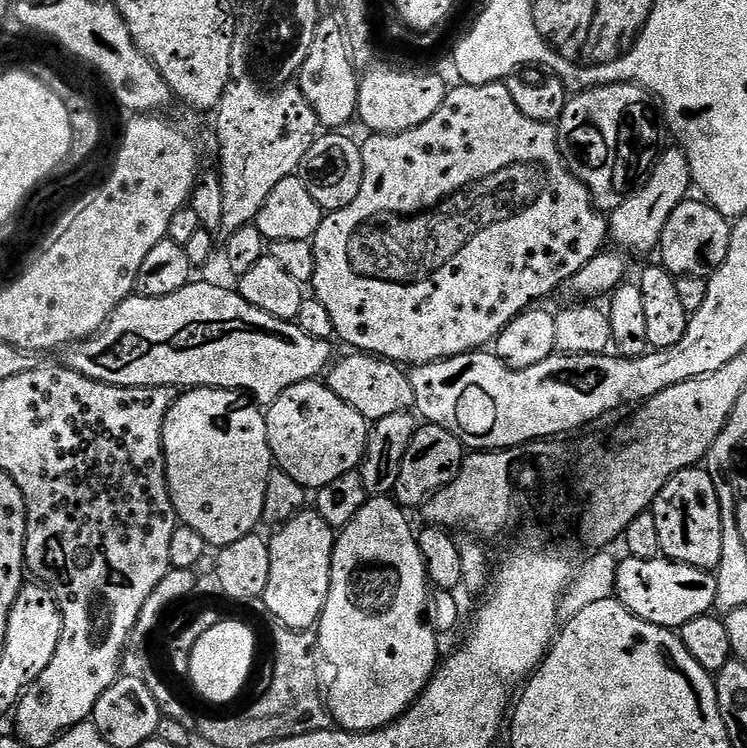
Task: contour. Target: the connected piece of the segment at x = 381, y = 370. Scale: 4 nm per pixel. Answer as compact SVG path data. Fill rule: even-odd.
M348 355L352 356L344 356L341 360L339 357L326 372L328 389L338 394L338 398L342 398L346 406L358 410L358 414L362 414L369 422L415 409L414 386L410 386L410 375L401 365L394 364L391 360L382 360L378 356Z

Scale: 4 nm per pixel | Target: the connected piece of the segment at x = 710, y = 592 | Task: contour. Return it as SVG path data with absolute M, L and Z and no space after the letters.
M625 555L616 571L615 599L630 614L654 626L679 630L686 622L707 616L716 608L716 577L707 568L686 566L667 558L643 560Z

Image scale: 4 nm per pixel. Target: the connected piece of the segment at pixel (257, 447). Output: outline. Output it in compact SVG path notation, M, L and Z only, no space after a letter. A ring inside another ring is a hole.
M193 388L185 391L183 394L177 395L173 400L172 406L166 414L166 422L164 423L164 429L162 430L162 442L164 443L164 457L166 458L166 474L168 475L168 489L172 495L172 505L176 508L176 514L180 524L190 526L194 530L198 530L198 534L202 534L202 538L213 549L219 550L225 548L230 542L238 542L238 538L246 538L253 535L257 531L256 523L259 525L264 519L264 503L266 502L266 482L270 478L270 474L274 471L274 461L272 458L272 451L268 445L268 435L266 434L266 422L264 421L265 413L261 411L259 407L245 393L237 392L230 388Z

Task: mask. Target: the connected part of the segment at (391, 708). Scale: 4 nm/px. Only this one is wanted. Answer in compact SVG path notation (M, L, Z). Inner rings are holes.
M374 496L371 497L364 505L362 510L358 510L358 514L354 514L354 518L350 518L350 522L344 528L339 529L336 537L336 545L334 546L334 554L332 555L332 569L330 570L330 594L326 598L326 606L320 615L318 625L318 652L321 657L332 667L332 689L326 692L326 708L332 716L337 720L339 727L346 732L373 732L379 728L385 728L387 724L394 723L399 720L405 712L411 708L412 704L420 695L424 693L424 687L432 681L438 667L438 659L440 648L436 645L438 633L432 627L429 620L430 612L430 581L428 579L428 571L424 565L422 558L422 550L420 549L420 541L417 533L412 532L412 524L408 521L409 513L396 503L392 496Z

